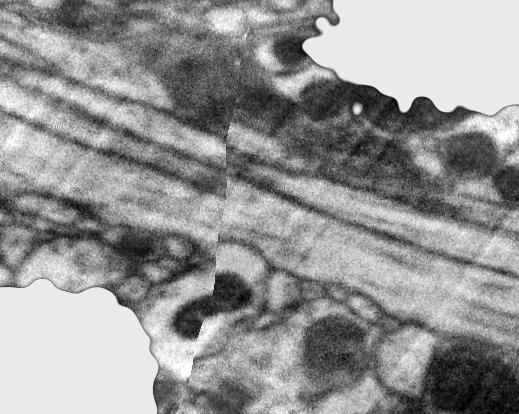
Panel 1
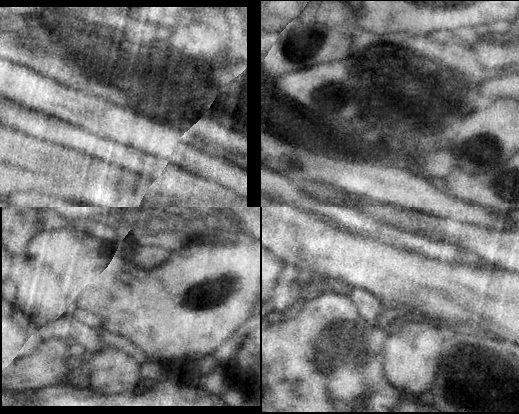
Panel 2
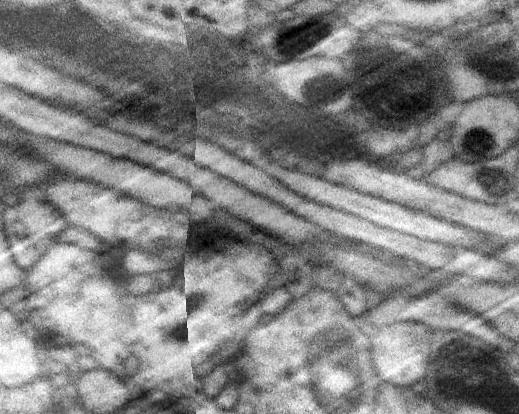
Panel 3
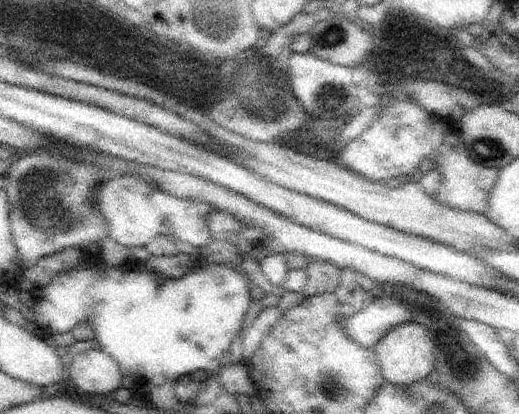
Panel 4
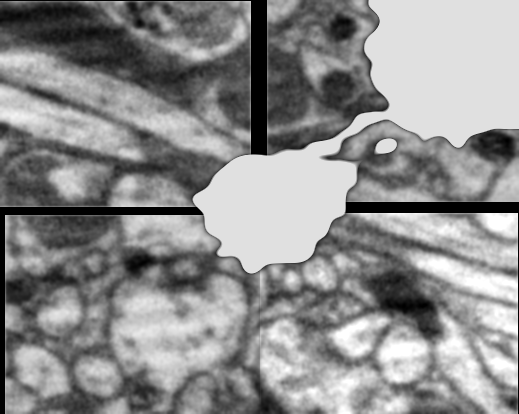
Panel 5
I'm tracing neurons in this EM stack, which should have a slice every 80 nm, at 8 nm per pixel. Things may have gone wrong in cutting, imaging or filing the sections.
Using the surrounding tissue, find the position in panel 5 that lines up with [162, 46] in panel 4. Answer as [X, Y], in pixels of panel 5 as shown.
[153, 47]

